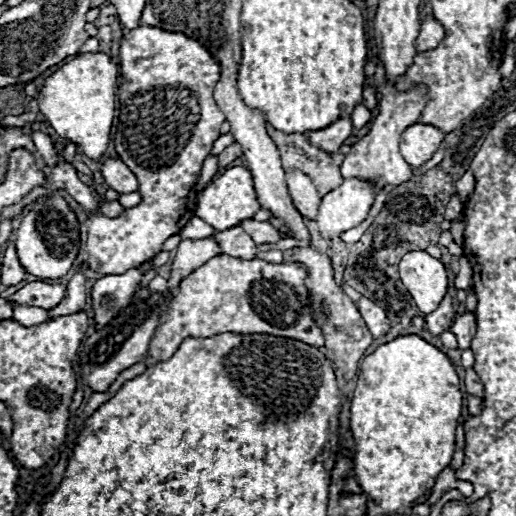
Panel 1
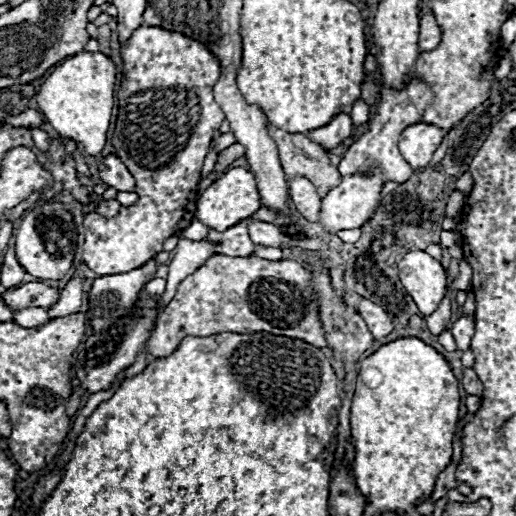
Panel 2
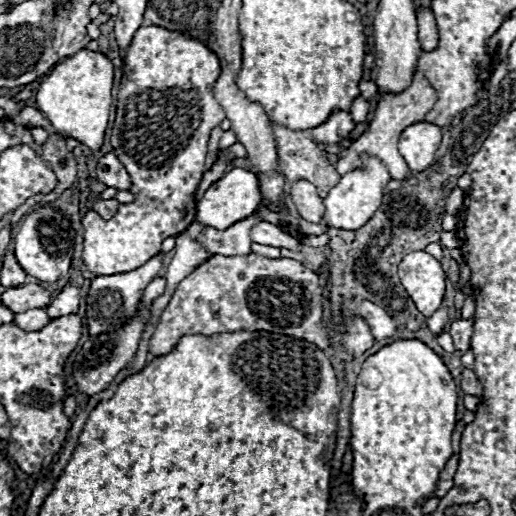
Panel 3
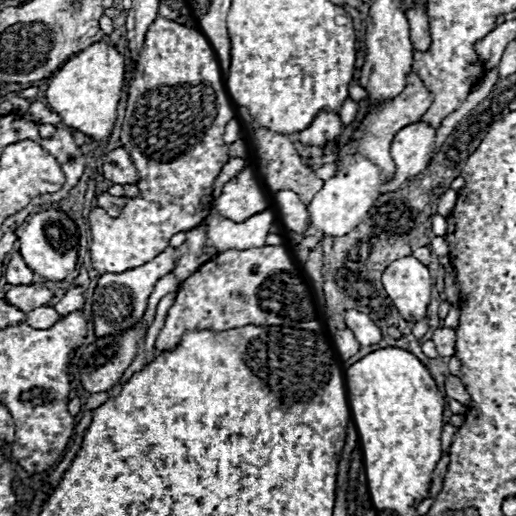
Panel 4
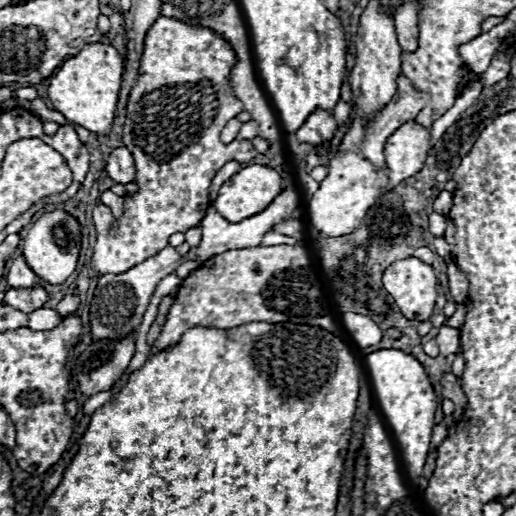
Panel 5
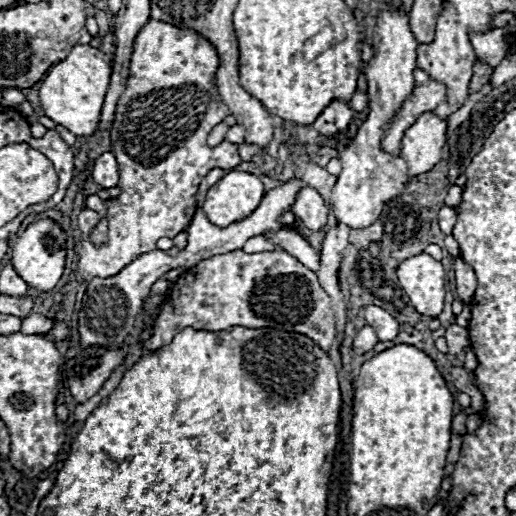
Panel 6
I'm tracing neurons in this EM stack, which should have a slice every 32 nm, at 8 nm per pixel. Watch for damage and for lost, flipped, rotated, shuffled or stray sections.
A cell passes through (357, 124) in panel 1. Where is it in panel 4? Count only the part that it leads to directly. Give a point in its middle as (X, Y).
(348, 112)

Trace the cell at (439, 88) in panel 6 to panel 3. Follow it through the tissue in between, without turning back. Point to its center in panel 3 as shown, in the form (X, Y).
(396, 112)

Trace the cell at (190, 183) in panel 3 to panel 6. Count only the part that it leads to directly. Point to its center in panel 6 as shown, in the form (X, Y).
(159, 137)

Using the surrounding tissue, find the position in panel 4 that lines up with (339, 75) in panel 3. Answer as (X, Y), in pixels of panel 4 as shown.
(329, 79)

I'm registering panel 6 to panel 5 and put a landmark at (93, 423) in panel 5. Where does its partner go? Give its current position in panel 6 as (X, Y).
(86, 426)

